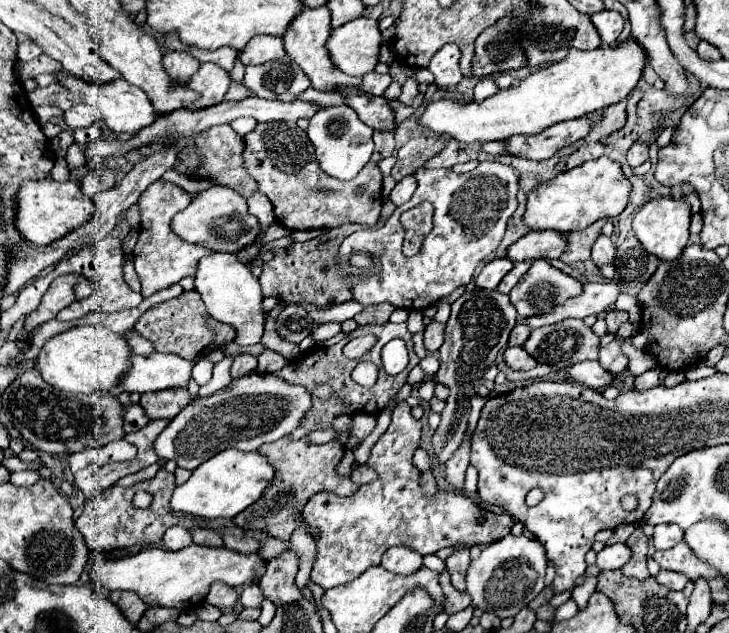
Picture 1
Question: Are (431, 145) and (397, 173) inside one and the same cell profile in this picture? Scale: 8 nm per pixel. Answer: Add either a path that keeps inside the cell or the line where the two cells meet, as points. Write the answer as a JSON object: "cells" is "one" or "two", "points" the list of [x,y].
{"cells":"one","points":[[396,169]]}

